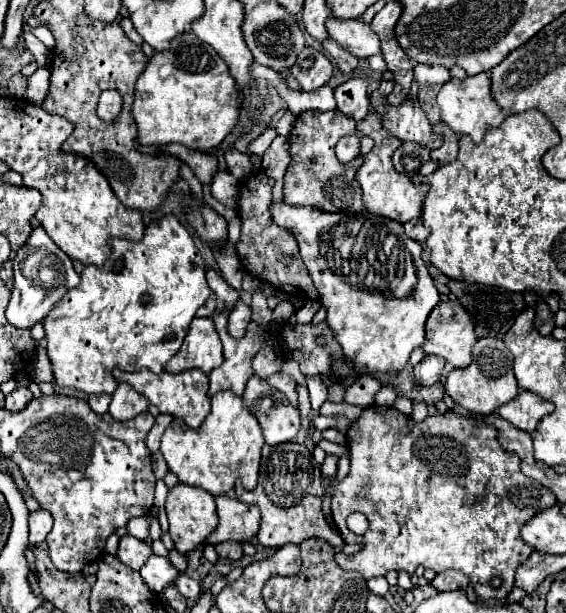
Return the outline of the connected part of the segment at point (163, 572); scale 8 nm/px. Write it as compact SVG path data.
M152 554L148 562L140 568L140 576L152 592L162 592L178 576L178 570L170 564L168 558L160 558Z

